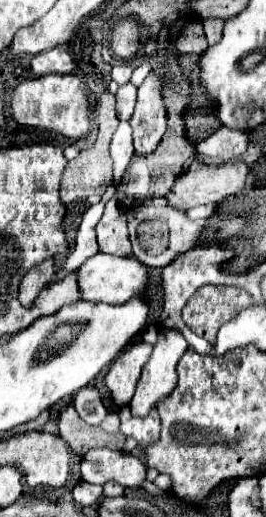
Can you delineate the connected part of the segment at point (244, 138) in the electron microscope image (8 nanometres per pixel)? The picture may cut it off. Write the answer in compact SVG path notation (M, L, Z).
M222 126L196 146L196 152L212 160L238 160L248 148L248 132Z

